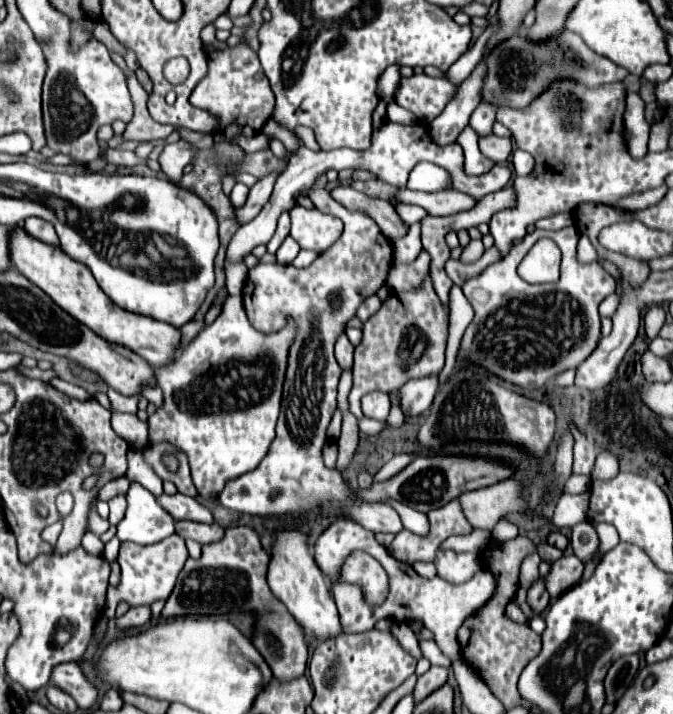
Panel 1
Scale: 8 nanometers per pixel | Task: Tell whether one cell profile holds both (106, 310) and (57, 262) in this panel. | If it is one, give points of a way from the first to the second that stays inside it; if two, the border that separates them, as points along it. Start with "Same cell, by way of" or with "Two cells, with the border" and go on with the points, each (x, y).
Same cell, by way of (83, 290), (60, 280)

